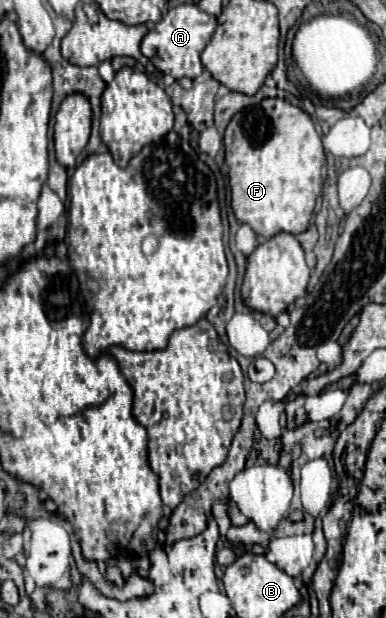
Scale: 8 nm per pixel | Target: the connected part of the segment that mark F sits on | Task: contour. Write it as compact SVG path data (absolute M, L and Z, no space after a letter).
M264 98L256 106L248 106L234 114L224 134L226 164L230 168L230 188L232 188L232 210L238 222L246 222L256 234L270 238L278 232L300 234L310 226L310 214L314 210L316 198L322 194L320 168L326 160L320 134L312 118L298 106L282 98Z

